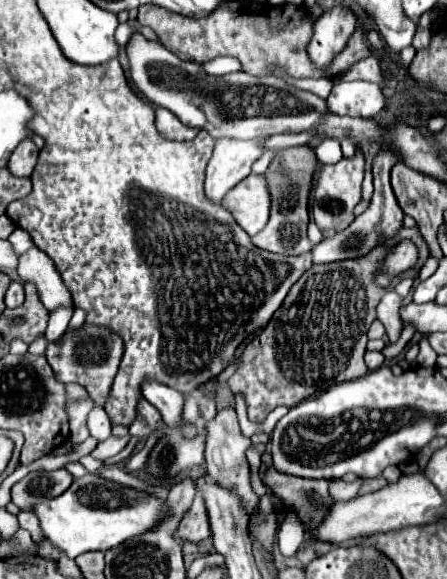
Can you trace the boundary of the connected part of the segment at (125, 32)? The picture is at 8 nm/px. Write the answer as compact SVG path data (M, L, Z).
M124 22L118 26L118 32L116 32L116 40L120 42L120 46L126 46L128 40L132 38L132 34L136 34L138 30L134 26L130 26L130 22Z

